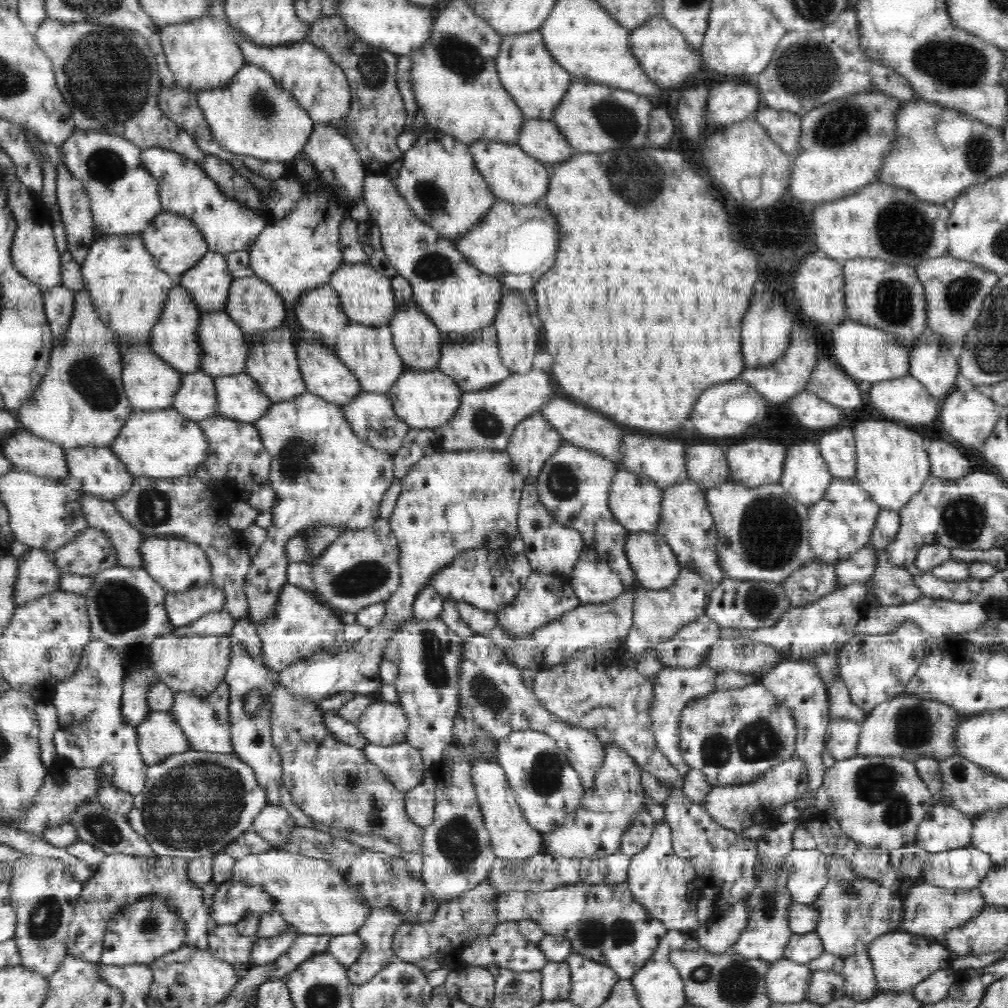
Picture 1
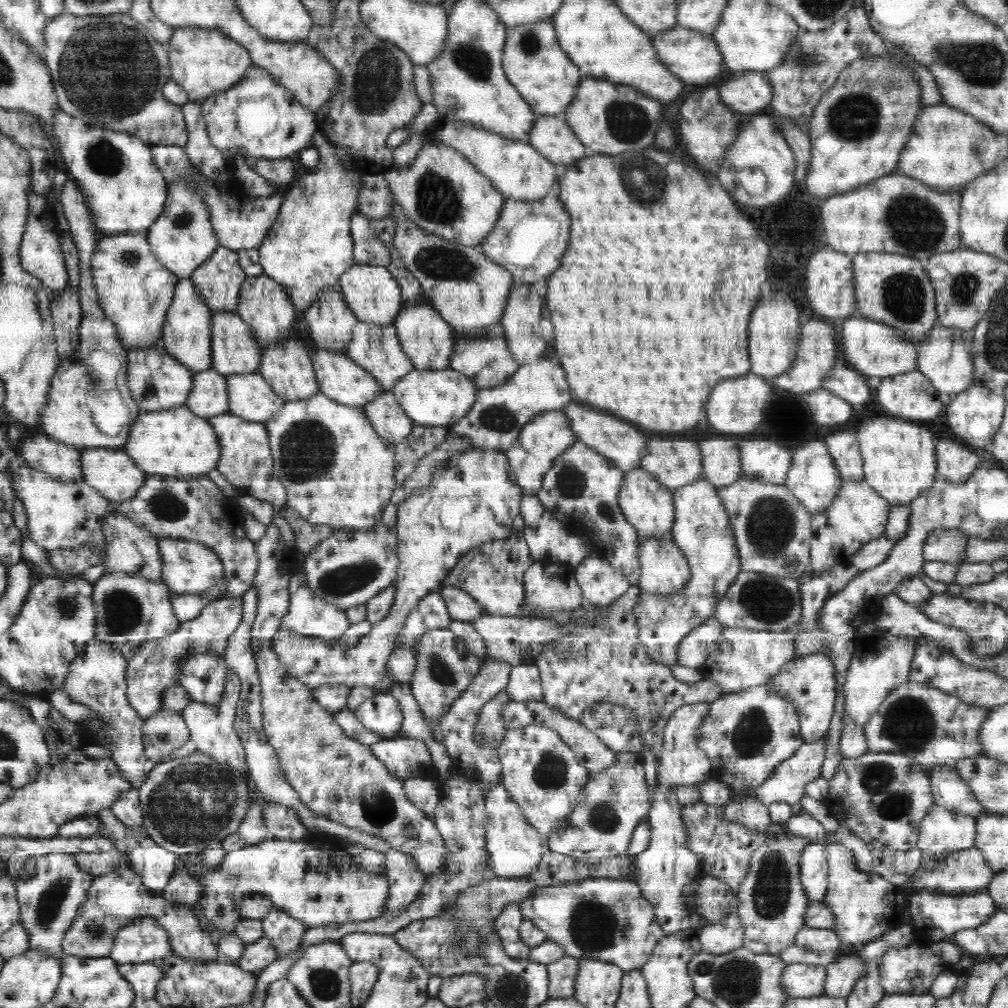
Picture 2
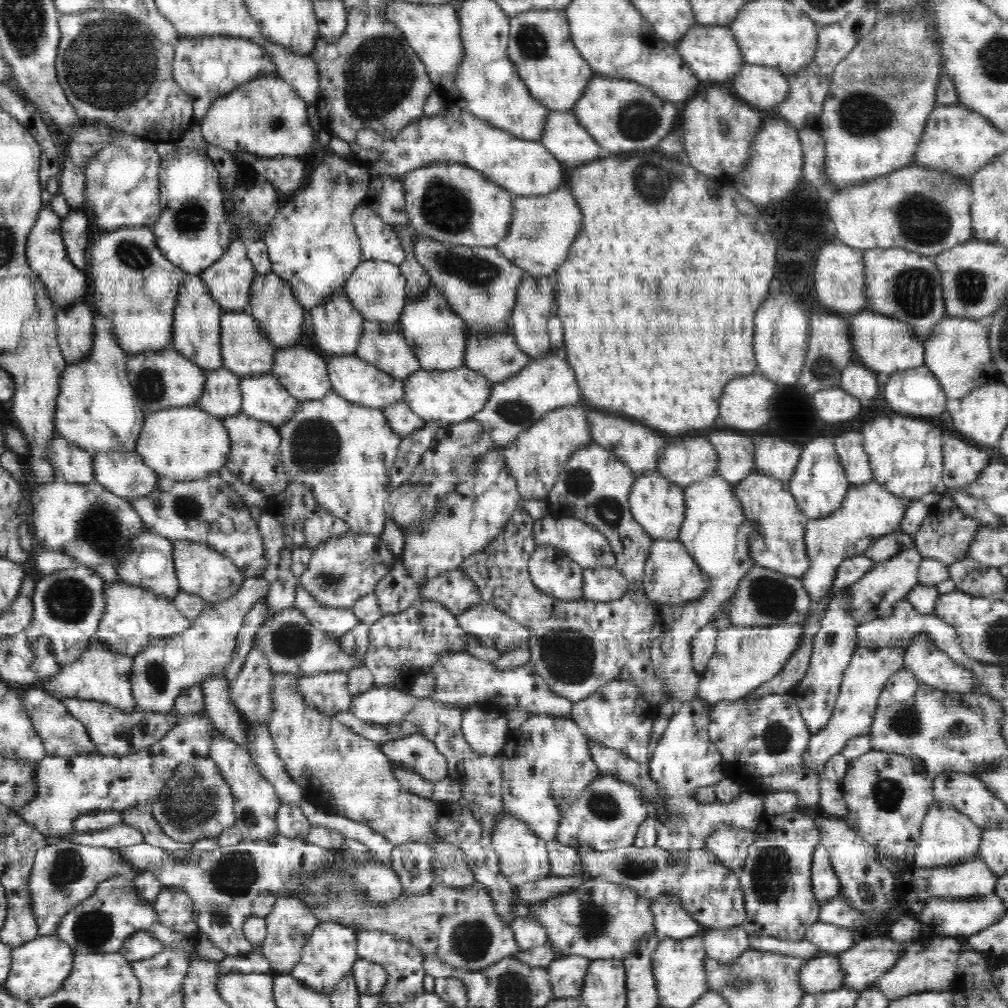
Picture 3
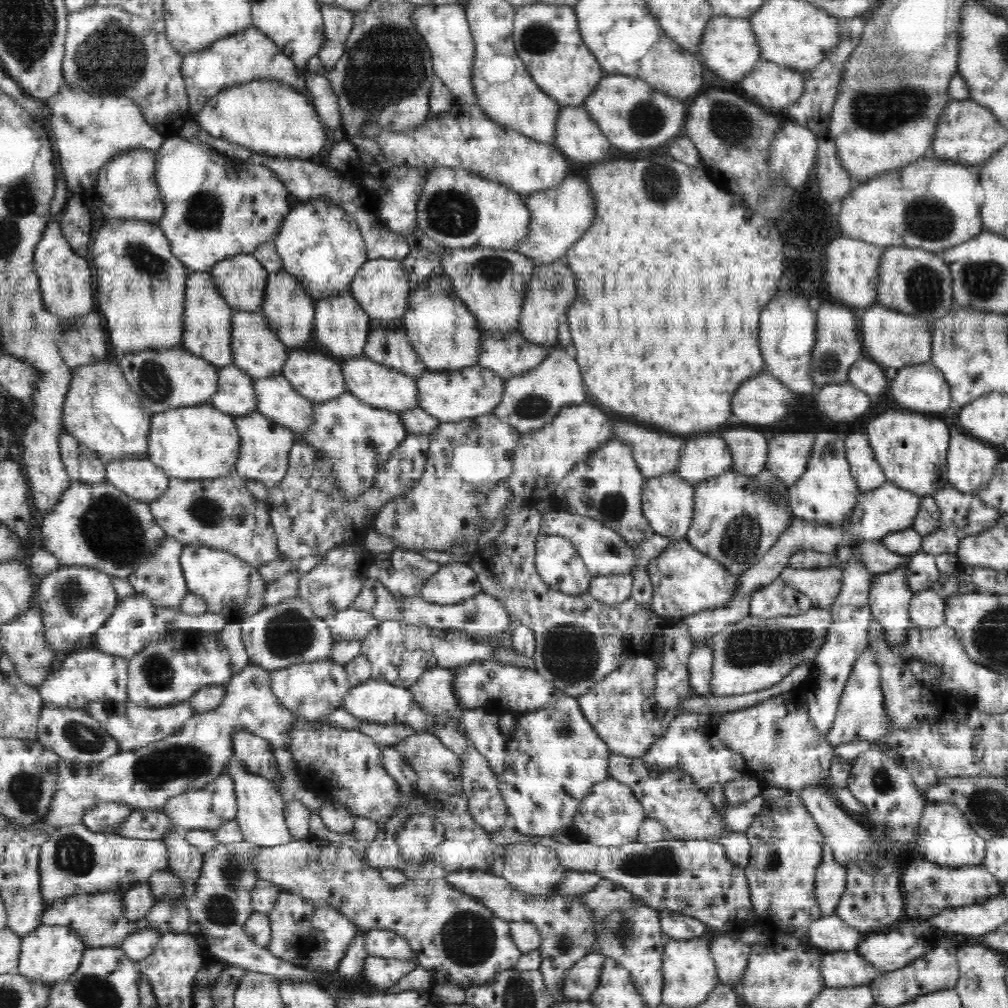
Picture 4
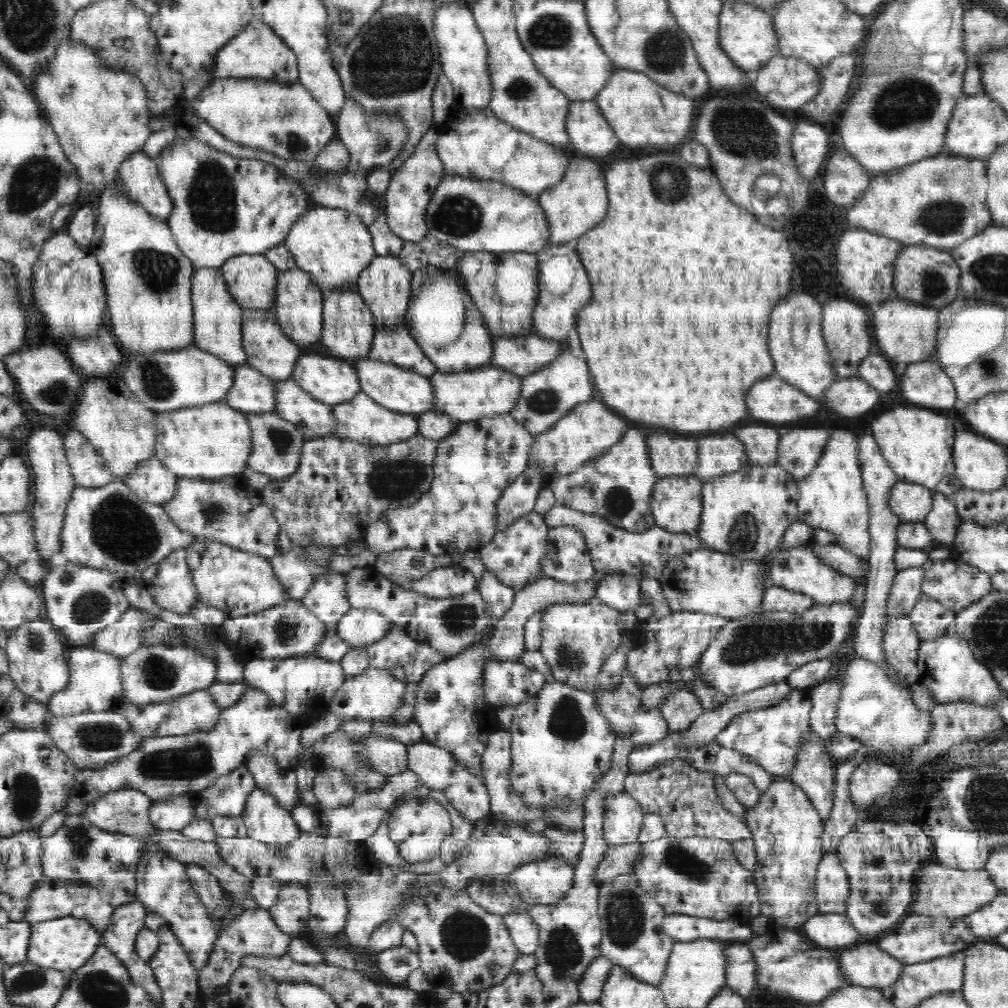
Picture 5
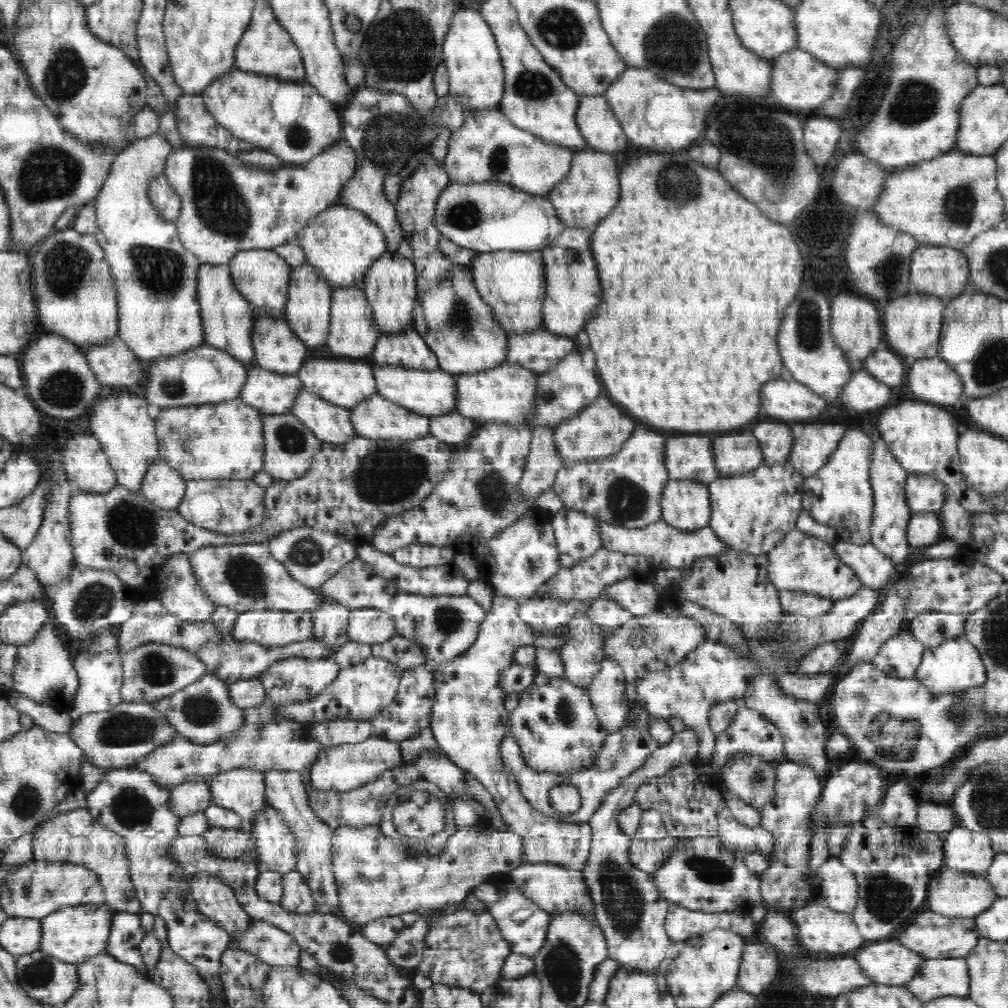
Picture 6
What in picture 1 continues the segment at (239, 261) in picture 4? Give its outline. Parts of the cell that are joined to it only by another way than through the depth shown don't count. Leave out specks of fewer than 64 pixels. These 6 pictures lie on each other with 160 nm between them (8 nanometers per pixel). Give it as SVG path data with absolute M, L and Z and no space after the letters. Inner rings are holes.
M208 251L196 266L175 279L196 302L203 315L222 311L234 277L228 270L226 255Z

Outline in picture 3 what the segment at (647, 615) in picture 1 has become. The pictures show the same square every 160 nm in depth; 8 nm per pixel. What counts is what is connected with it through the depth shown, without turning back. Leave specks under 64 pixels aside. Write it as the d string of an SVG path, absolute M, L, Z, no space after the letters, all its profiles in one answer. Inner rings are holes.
M714 474L685 486L684 490L685 517L676 539L708 577L708 588L700 600L688 602L684 606L656 608L657 619L651 628L653 637L649 650L655 674L671 690L670 700L675 706L698 697L701 676L691 662L692 639L703 626L712 622L733 596L744 576L756 566L750 553L750 538L758 536L757 526L743 515L743 508L735 495L734 483Z

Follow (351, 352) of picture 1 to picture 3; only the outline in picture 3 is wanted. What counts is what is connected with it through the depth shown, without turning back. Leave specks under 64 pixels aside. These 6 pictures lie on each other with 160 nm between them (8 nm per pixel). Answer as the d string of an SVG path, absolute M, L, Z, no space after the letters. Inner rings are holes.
M364 332L354 354L398 380L421 369L415 352L400 332Z

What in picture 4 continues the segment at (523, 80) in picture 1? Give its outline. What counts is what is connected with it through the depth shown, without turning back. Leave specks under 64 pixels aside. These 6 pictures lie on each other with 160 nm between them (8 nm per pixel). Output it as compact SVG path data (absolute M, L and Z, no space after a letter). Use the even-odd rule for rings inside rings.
M538 3L516 7L511 37L520 61L538 88L561 107L582 105L606 76L582 40L572 6Z

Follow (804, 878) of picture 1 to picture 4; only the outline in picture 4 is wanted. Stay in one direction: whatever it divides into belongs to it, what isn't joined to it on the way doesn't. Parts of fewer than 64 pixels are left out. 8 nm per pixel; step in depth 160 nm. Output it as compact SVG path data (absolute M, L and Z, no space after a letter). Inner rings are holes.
M824 845L822 860L815 876L815 897L824 915L835 914L847 881L847 869L834 860L833 852Z

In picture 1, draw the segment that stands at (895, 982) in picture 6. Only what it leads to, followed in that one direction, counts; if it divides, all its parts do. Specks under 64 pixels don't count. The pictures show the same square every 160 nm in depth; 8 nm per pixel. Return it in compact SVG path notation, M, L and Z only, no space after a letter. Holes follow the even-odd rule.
M784 958L774 961L765 976L767 997L774 1004L804 1001L812 973L806 964Z

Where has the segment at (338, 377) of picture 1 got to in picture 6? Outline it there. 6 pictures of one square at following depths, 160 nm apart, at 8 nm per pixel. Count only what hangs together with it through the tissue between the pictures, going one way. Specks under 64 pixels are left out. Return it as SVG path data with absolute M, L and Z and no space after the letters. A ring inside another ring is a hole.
M372 364L376 394L419 415L435 417L452 413L456 402L456 375L439 368L430 371Z

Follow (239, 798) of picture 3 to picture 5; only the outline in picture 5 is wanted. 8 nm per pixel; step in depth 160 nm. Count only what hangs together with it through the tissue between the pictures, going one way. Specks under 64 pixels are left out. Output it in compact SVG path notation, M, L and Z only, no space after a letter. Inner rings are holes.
M256 787L248 795L244 810L241 818L247 837L268 845L268 848L282 850L301 833L291 813L261 788Z

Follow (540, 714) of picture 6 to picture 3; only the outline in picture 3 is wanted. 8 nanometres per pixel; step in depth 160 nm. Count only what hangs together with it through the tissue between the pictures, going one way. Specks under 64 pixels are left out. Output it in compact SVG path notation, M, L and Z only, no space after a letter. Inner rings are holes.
M532 714L515 731L509 747L498 754L502 780L503 801L509 814L526 823L530 830L542 840L555 838L559 823L571 804L579 798L581 792L598 776L600 772L592 760L590 740L584 731L569 716L534 715Z

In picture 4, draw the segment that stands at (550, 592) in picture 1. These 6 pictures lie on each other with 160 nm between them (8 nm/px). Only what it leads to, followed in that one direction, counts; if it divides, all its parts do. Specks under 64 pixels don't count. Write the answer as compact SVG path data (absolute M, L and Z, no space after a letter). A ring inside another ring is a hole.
M542 533L535 546L536 572L546 585L568 595L587 592L594 576L568 538Z

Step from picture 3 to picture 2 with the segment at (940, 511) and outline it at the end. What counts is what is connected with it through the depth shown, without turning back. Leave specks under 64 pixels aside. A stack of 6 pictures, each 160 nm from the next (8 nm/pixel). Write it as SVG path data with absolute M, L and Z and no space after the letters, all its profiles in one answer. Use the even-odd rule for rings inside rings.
M942 528L931 533L924 542L925 562L950 562L960 565L966 558L966 546L969 538L954 528Z

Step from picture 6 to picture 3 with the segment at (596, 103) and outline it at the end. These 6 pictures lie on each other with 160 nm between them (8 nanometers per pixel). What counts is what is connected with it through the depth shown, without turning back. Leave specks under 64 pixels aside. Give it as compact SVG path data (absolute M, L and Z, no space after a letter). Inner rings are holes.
M573 110L551 111L539 141L566 166L583 165L599 158L600 145L580 127Z

